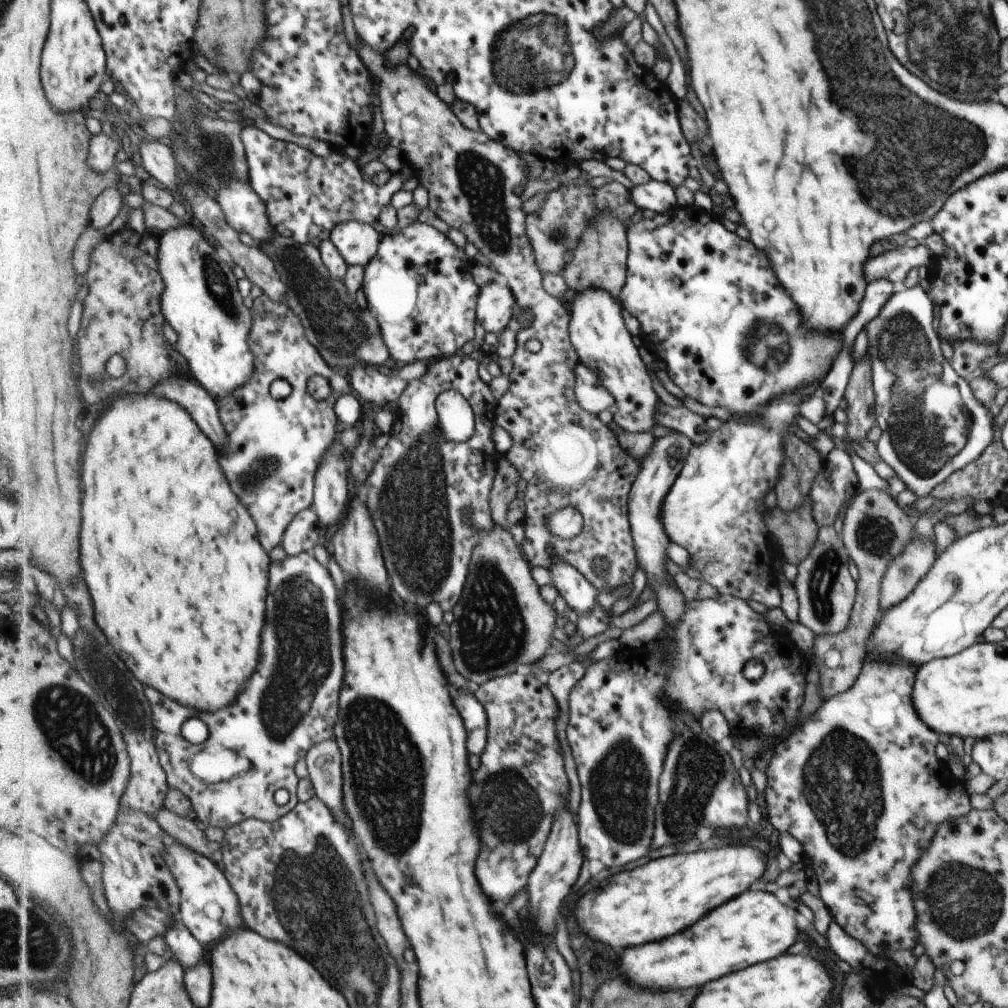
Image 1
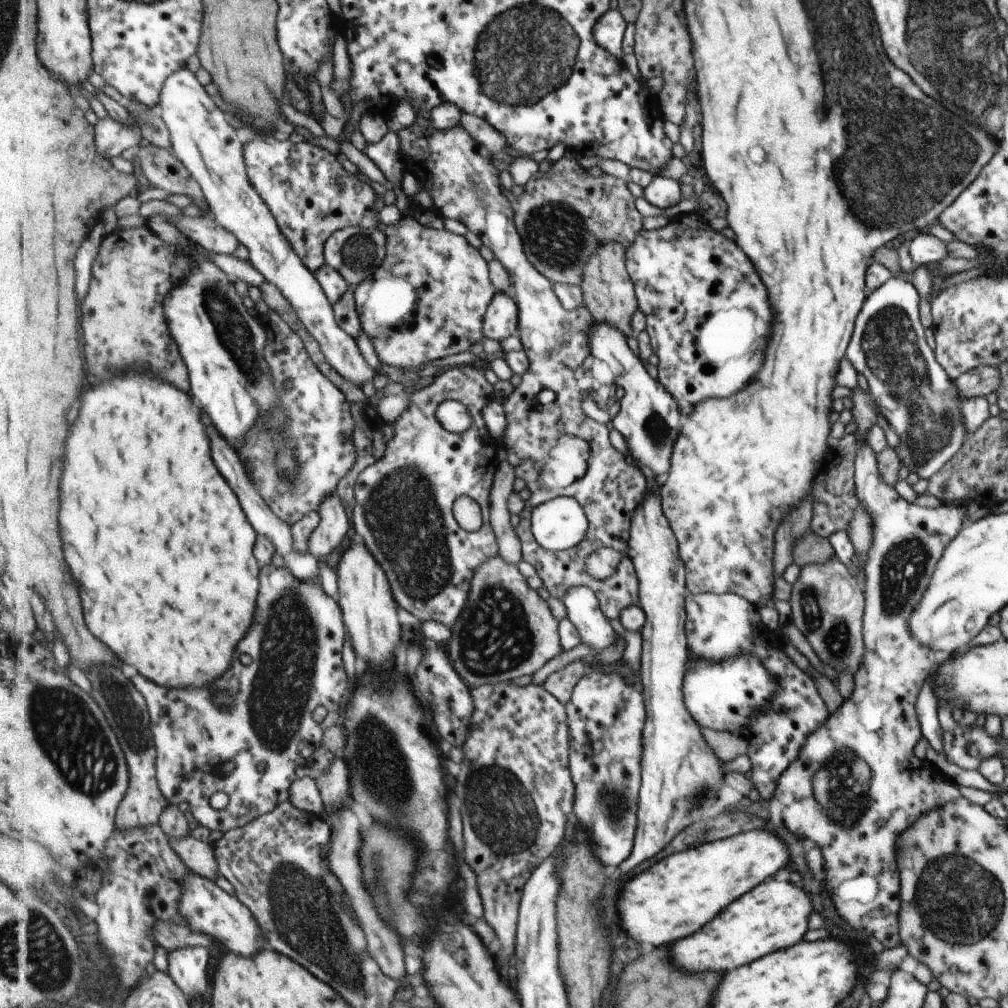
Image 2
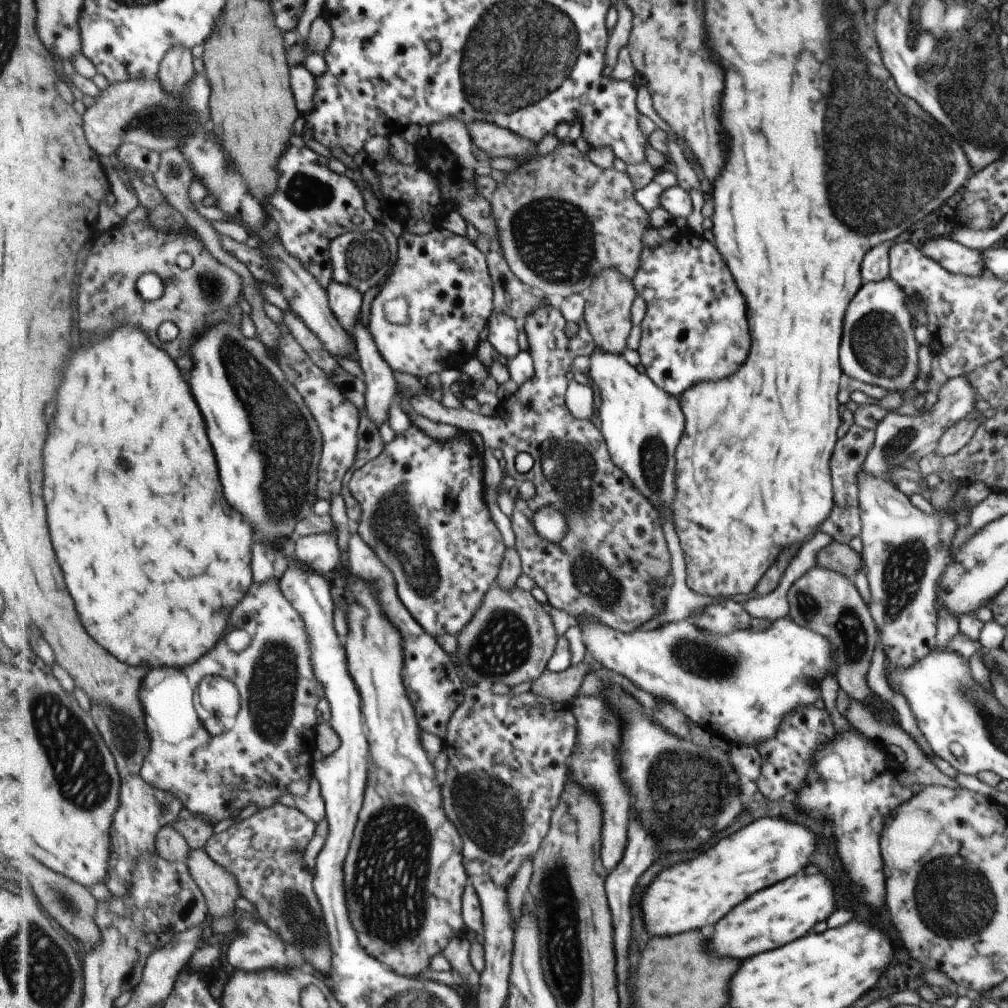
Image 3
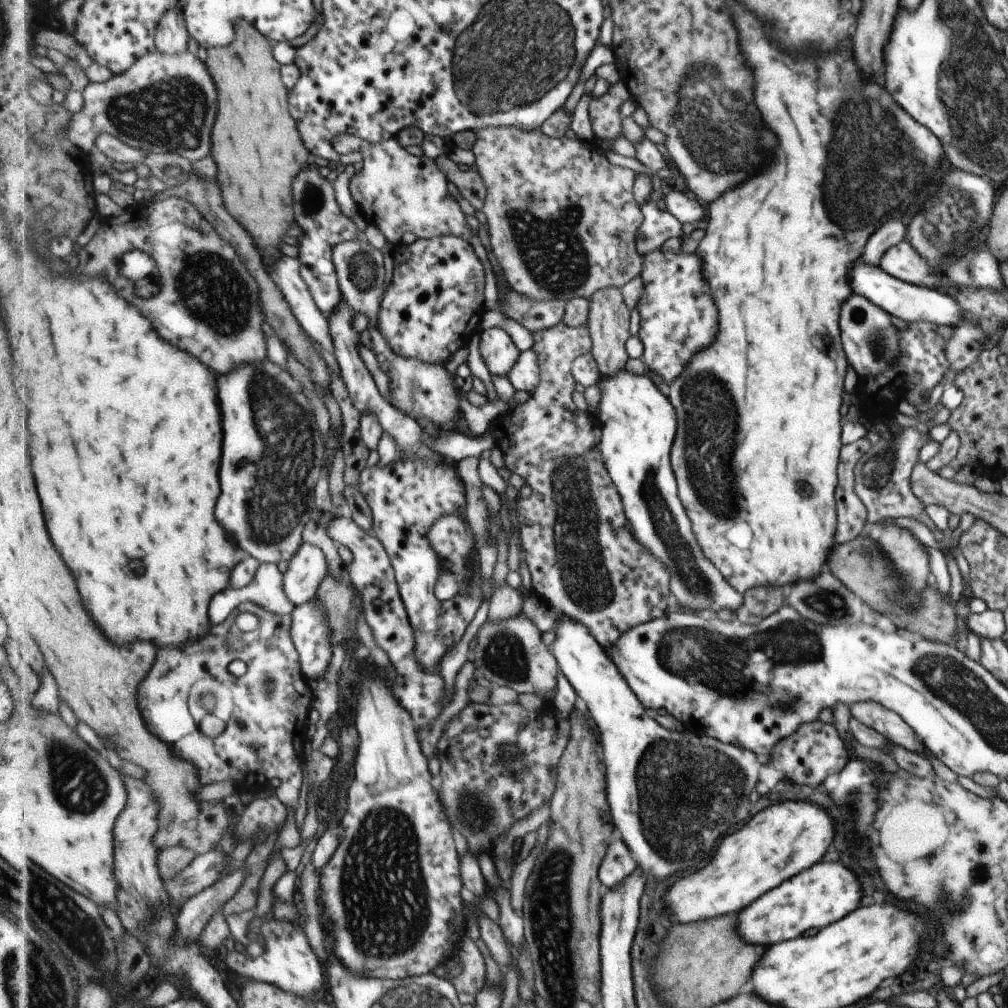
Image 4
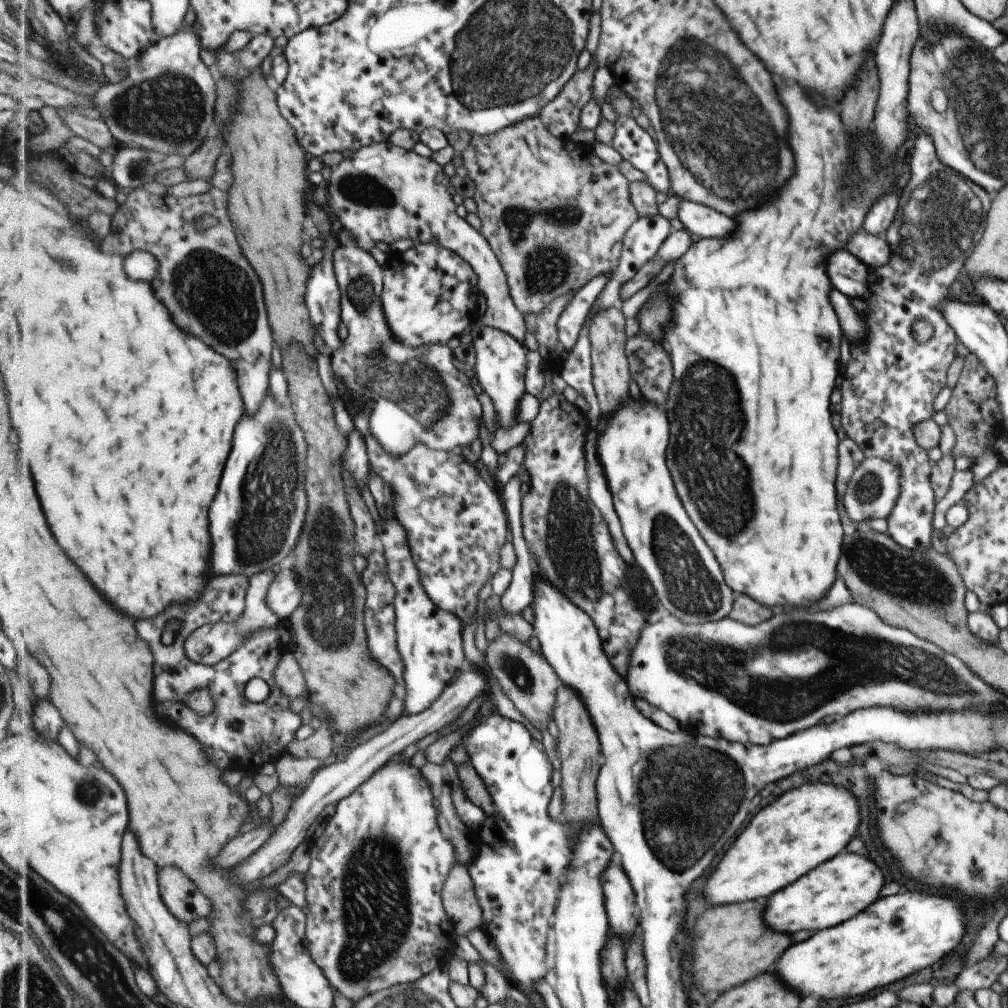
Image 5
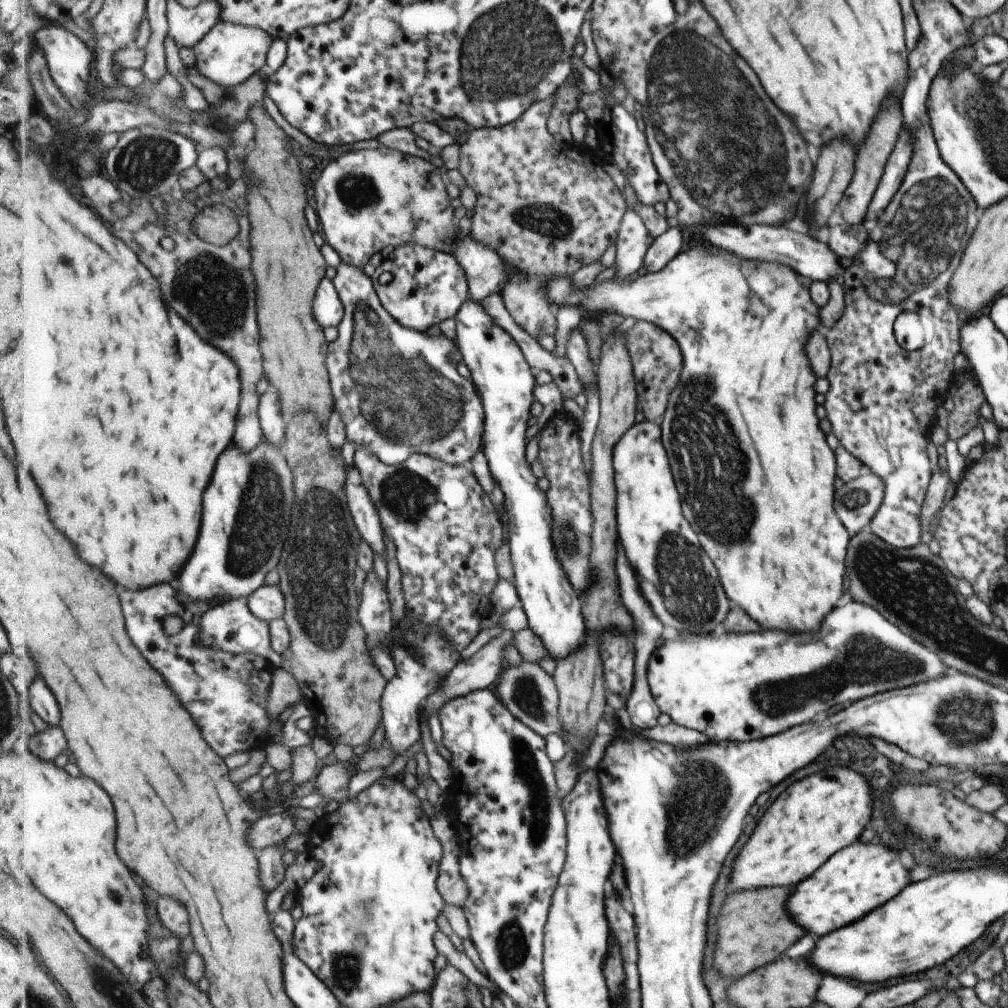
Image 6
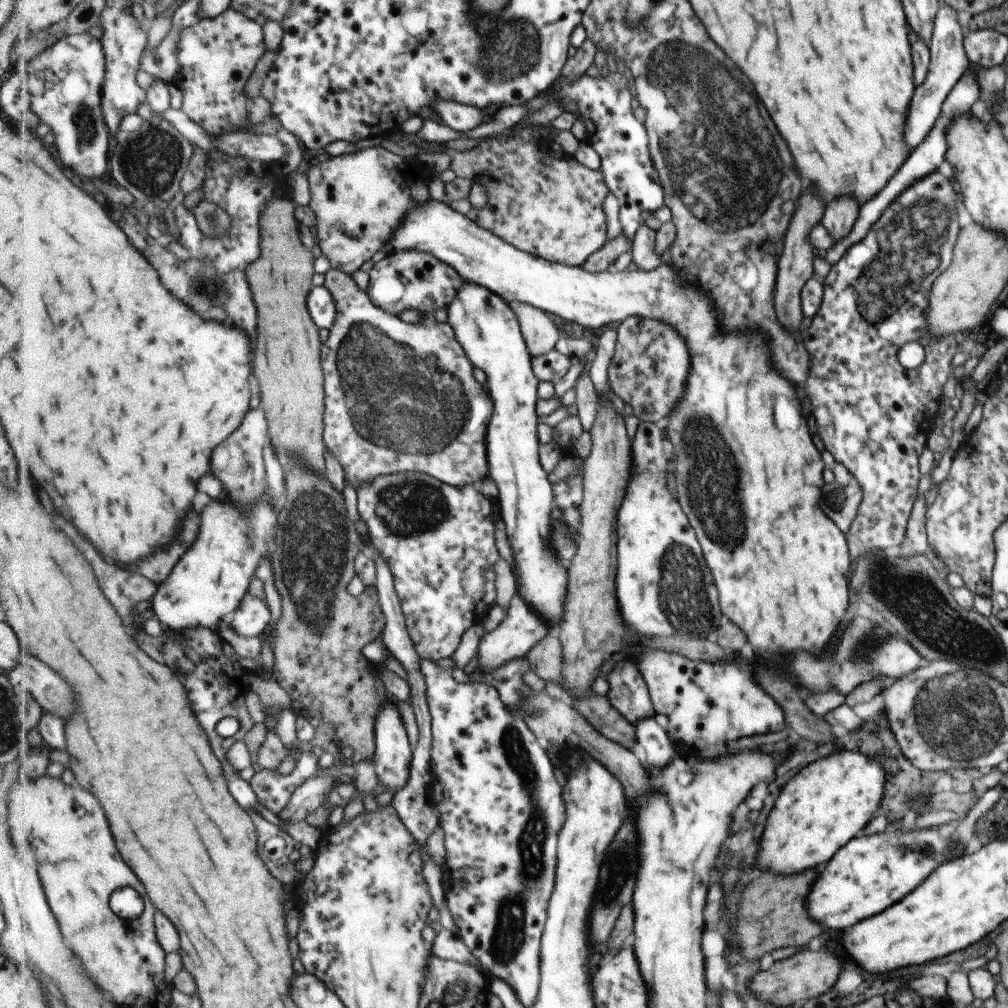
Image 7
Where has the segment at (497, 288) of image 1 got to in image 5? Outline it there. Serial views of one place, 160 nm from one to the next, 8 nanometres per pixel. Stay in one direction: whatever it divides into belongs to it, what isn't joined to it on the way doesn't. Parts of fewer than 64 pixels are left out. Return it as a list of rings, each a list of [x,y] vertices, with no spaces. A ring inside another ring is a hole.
[[[477,327],[471,330],[471,336],[476,351],[474,366],[477,381],[481,388],[492,396],[499,424],[501,427],[511,427],[517,424],[517,406],[521,396],[526,392],[526,372],[528,350],[508,332],[493,327]]]

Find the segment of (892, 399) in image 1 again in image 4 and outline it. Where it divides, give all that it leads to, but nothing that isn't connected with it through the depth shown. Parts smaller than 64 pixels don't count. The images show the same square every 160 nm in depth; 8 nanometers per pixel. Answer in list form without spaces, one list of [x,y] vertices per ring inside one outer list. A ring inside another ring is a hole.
[[[851,294],[843,302],[839,314],[839,328],[843,328],[843,352],[847,352],[847,364],[857,377],[865,378],[881,374],[883,370],[893,366],[891,362],[899,358],[898,330],[892,327],[889,316],[885,310],[873,306],[869,300],[857,294]]]

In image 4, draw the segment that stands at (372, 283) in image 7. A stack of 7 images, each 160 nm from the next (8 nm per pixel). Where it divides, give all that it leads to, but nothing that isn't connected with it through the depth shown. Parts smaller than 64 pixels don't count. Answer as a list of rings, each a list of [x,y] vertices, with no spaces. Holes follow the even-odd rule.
[[[439,236],[439,238],[431,239],[418,239],[412,244],[396,244],[393,254],[393,277],[389,286],[384,293],[384,298],[381,302],[379,312],[379,330],[383,332],[387,342],[394,352],[397,352],[399,356],[404,358],[417,358],[417,360],[423,360],[423,362],[429,362],[429,364],[444,363],[451,358],[451,354],[458,348],[461,348],[461,344],[467,344],[471,340],[471,336],[475,334],[475,330],[471,330],[471,322],[475,324],[481,324],[483,320],[483,314],[485,314],[485,278],[487,278],[487,272],[485,272],[485,264],[479,260],[475,248],[465,240],[465,238],[457,238],[457,236]]]

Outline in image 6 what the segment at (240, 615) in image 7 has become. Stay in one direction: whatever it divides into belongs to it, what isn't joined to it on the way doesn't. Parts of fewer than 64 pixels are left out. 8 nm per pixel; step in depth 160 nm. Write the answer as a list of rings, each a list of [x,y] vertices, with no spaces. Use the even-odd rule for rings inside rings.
[[[279,584],[263,585],[250,596],[249,606],[256,617],[272,621],[284,618],[286,598]]]

